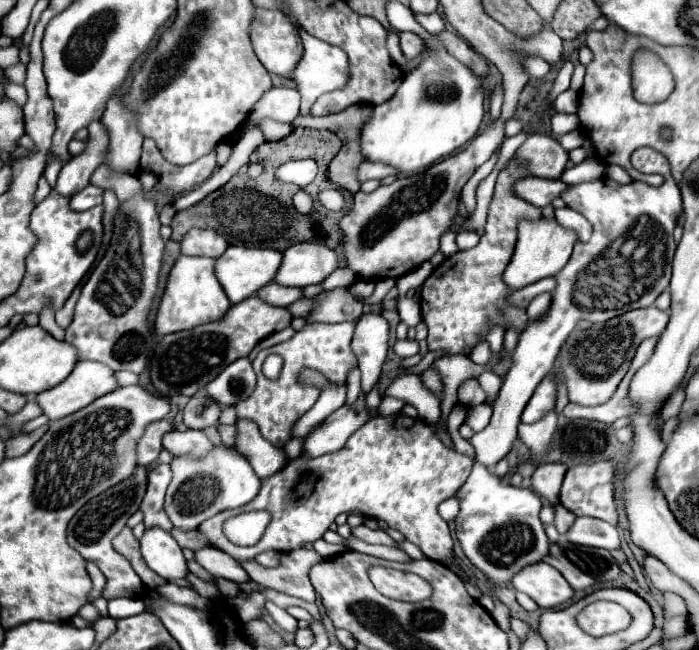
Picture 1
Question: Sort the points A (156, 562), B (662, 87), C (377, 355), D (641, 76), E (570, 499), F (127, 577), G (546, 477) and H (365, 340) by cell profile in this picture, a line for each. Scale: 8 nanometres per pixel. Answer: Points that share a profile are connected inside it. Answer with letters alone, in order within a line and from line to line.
A
B D
C H
E
F
G

